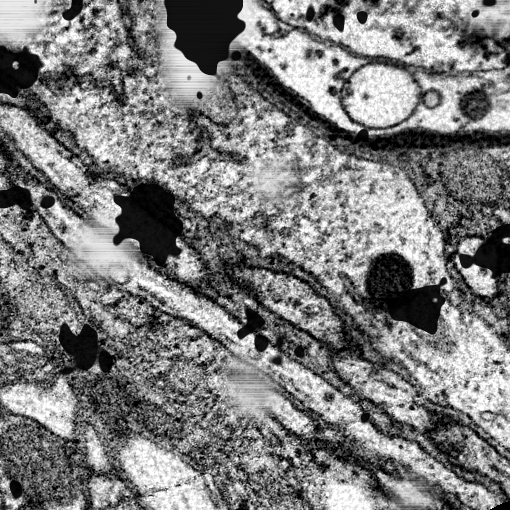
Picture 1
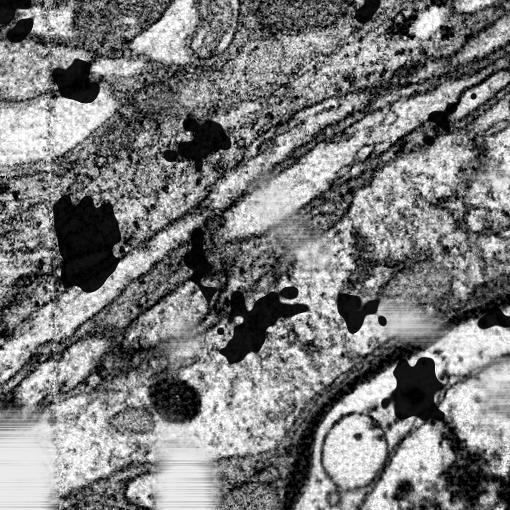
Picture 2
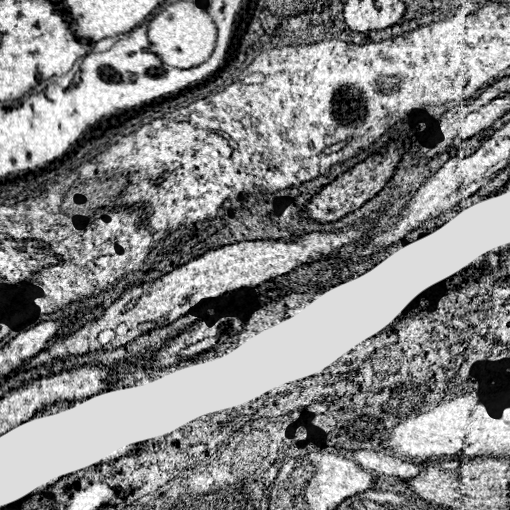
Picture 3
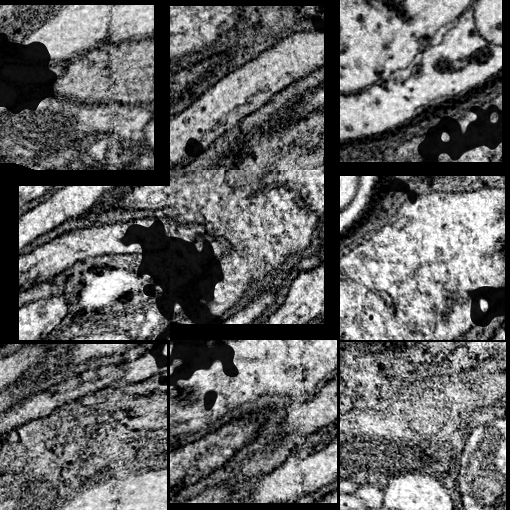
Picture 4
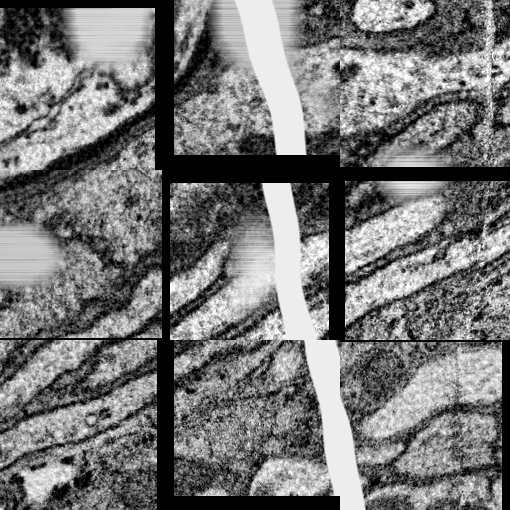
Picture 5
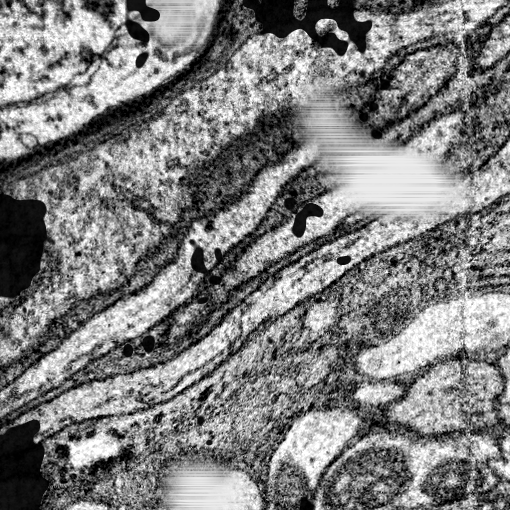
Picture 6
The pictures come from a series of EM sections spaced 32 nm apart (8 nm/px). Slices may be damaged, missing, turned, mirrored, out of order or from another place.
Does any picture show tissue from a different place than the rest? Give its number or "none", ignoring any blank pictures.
none

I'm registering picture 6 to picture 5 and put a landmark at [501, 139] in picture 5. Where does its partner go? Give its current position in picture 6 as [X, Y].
[479, 88]

